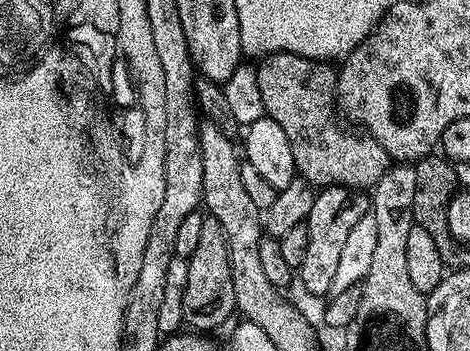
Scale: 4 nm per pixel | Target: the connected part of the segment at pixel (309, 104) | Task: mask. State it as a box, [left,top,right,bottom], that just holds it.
[256,54,389,191]

